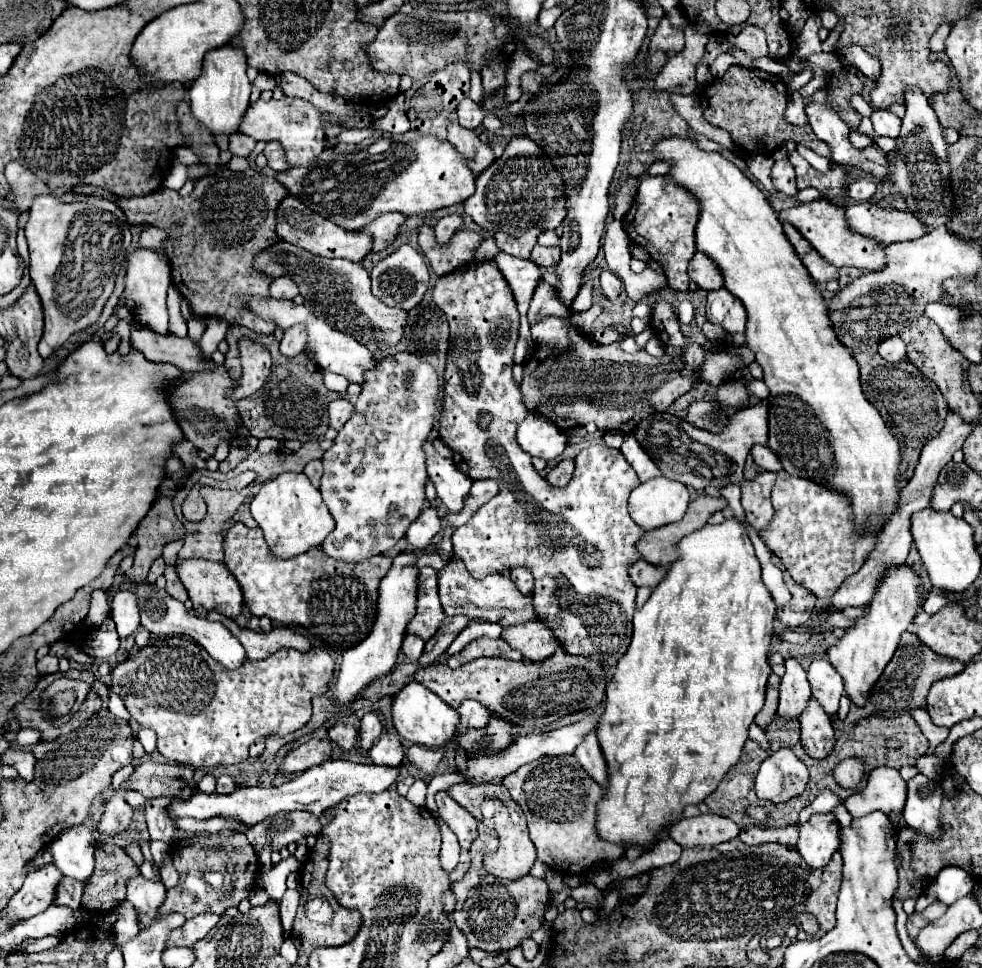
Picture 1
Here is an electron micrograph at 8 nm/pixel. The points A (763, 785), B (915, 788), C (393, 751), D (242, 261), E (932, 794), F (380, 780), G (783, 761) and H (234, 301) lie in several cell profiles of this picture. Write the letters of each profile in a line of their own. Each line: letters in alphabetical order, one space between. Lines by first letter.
A G
B E
C
D H
F

